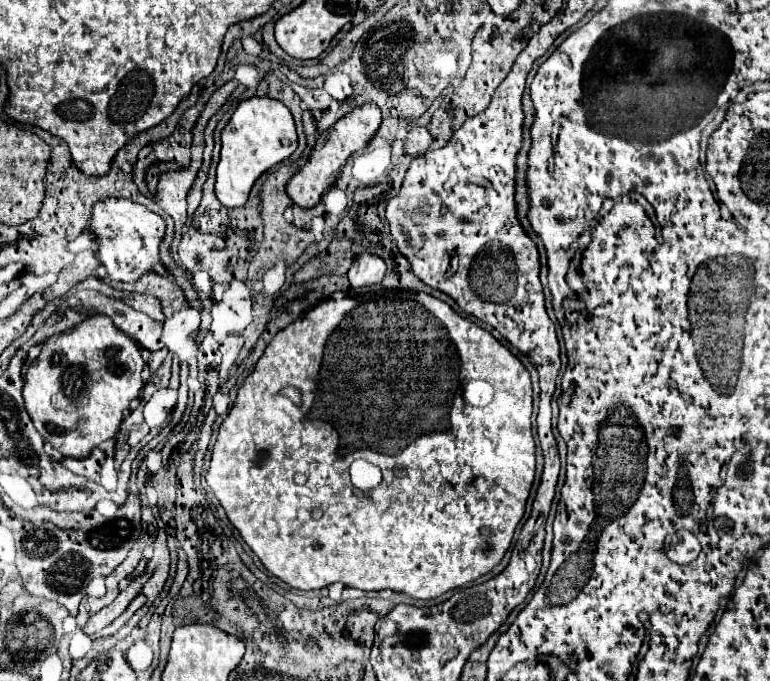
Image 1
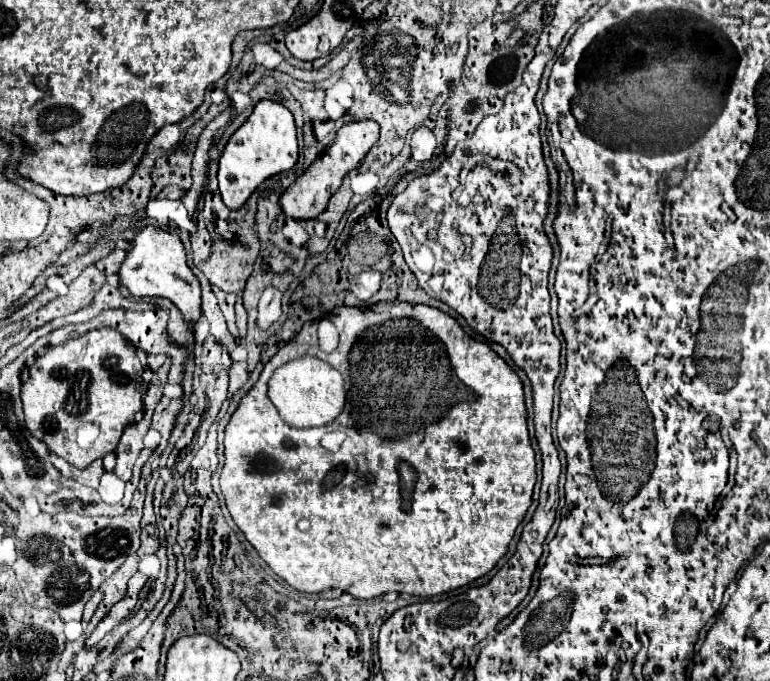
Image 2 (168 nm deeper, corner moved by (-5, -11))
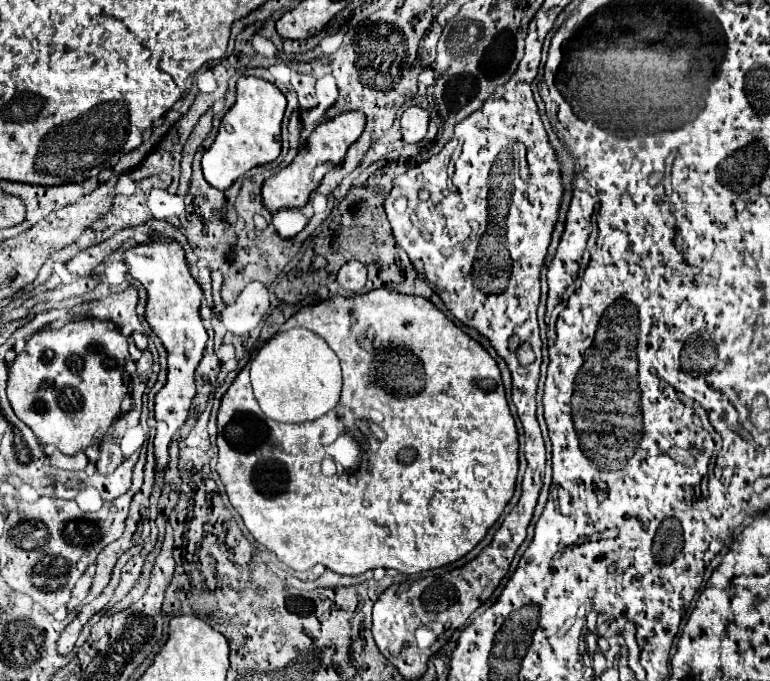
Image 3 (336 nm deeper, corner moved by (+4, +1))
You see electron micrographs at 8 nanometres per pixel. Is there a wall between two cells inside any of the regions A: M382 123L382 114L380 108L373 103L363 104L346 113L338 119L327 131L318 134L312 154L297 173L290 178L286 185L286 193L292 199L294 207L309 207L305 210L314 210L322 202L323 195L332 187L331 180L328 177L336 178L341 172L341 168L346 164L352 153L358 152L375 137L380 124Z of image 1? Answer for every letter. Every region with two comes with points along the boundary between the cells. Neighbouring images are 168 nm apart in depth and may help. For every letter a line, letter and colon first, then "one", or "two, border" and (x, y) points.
A: one

